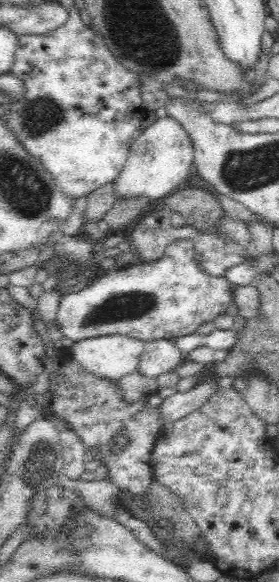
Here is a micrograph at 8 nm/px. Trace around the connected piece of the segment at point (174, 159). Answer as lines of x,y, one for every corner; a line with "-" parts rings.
168,115
164,118
158,117
132,144
122,172
112,182
116,189
116,198
146,196
148,200
163,199
186,184
192,163
194,163
193,143
180,121

